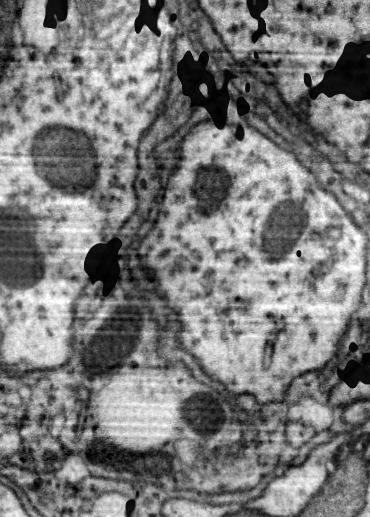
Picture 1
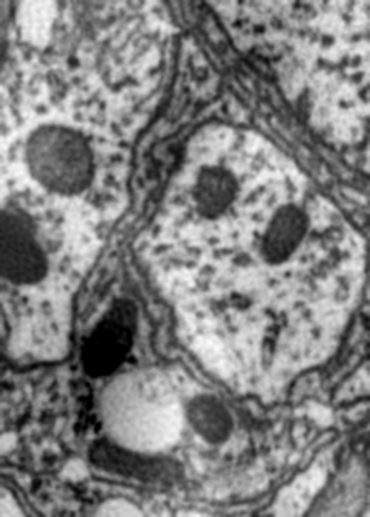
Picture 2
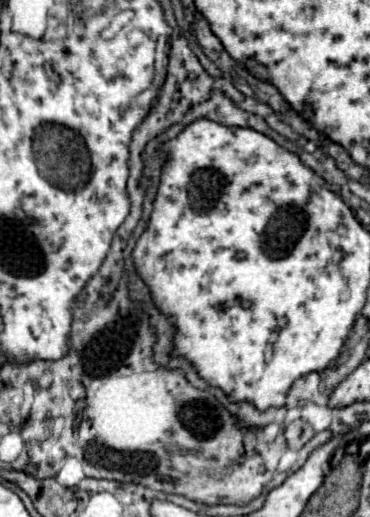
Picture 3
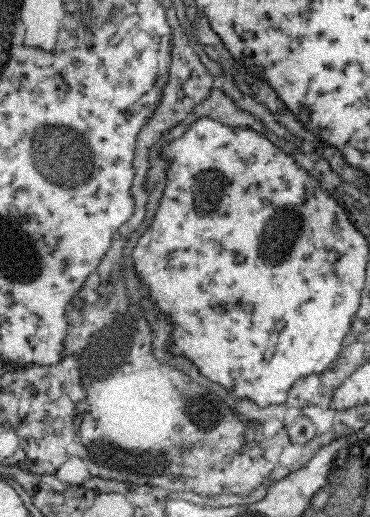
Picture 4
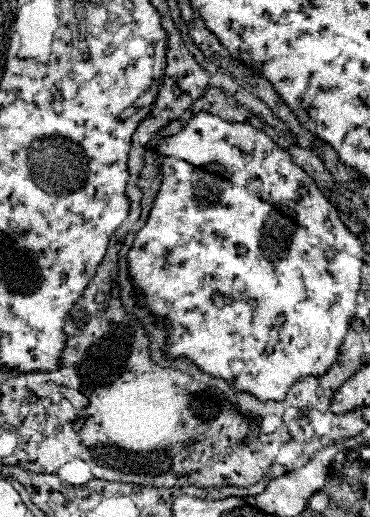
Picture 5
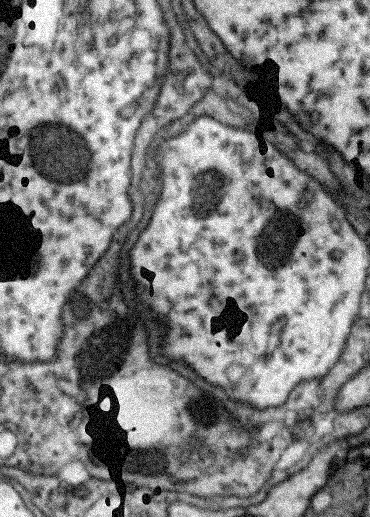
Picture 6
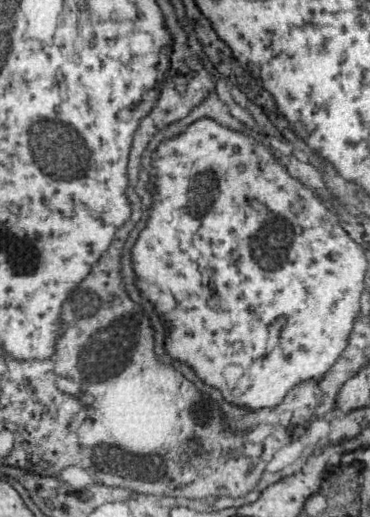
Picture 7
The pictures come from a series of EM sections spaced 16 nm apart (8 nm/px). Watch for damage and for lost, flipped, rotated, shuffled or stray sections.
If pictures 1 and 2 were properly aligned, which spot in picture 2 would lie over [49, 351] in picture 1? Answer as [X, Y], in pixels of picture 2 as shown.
[54, 346]

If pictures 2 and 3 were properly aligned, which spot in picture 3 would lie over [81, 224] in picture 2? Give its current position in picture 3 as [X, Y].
[85, 227]

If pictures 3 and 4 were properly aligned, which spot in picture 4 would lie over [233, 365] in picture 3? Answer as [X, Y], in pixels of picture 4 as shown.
[233, 364]

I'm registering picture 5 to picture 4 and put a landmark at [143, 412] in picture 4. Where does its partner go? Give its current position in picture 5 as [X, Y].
[147, 415]

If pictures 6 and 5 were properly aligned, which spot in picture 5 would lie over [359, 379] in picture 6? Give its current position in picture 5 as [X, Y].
[357, 381]

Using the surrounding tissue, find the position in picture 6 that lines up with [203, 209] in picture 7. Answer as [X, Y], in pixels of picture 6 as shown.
[207, 210]

